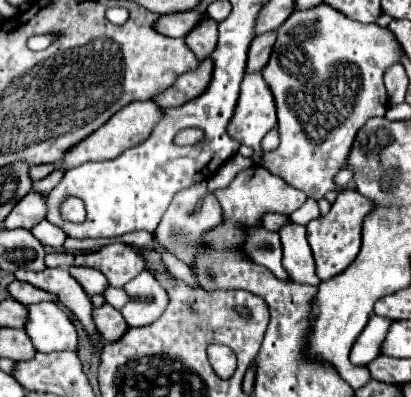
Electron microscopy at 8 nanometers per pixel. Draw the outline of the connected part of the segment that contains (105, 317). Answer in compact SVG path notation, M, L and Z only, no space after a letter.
M107 302L101 308L93 308L93 322L105 340L117 340L117 336L121 336L127 326L121 312Z

